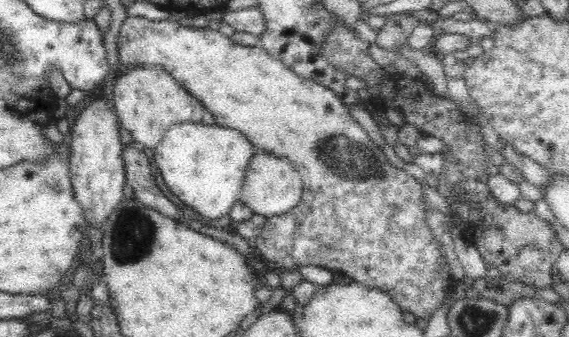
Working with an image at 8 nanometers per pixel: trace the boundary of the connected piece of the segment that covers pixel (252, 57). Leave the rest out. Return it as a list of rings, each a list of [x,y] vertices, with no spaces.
[[[127,16],[121,24],[116,45],[119,63],[128,68],[161,66],[203,104],[212,114],[214,123],[237,129],[255,149],[289,160],[299,172],[303,180],[300,204],[290,212],[266,218],[261,233],[252,241],[263,258],[283,269],[316,265],[341,271],[353,277],[355,282],[388,293],[410,319],[429,319],[437,305],[445,301],[453,285],[453,274],[425,222],[424,192],[420,183],[385,159],[383,151],[373,145],[331,88],[287,69],[282,61],[271,58],[261,45],[237,45],[219,30],[189,26],[169,17],[149,21],[145,17]]]

